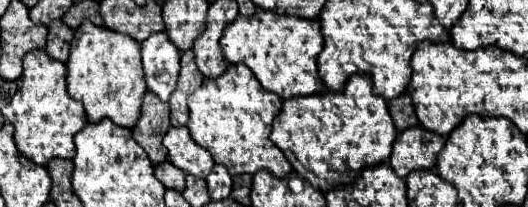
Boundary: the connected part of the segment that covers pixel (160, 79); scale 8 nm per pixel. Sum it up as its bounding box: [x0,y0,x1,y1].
[141,33,179,101]

